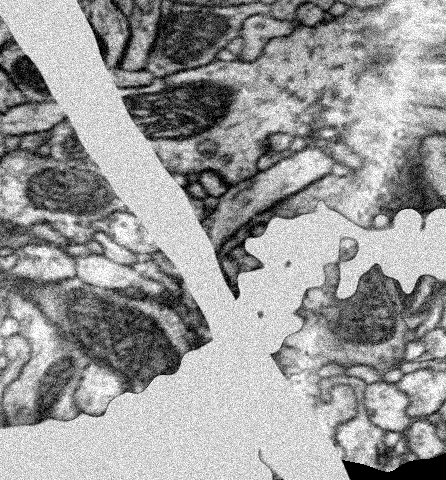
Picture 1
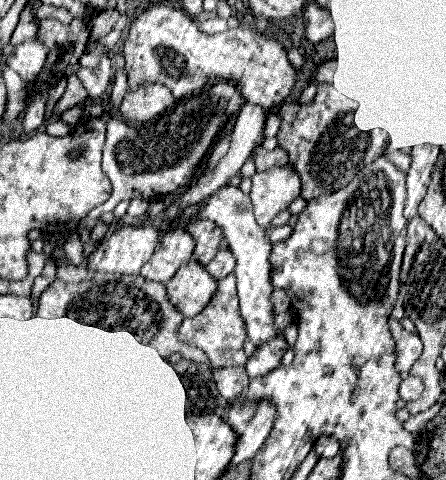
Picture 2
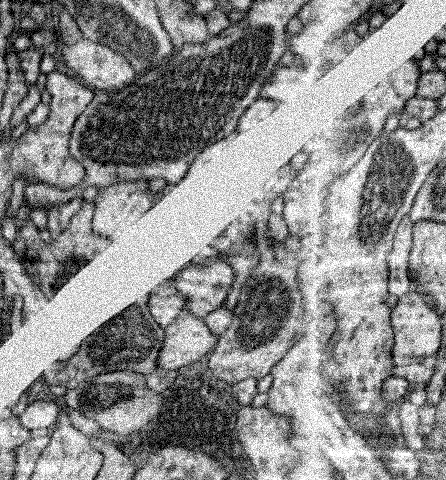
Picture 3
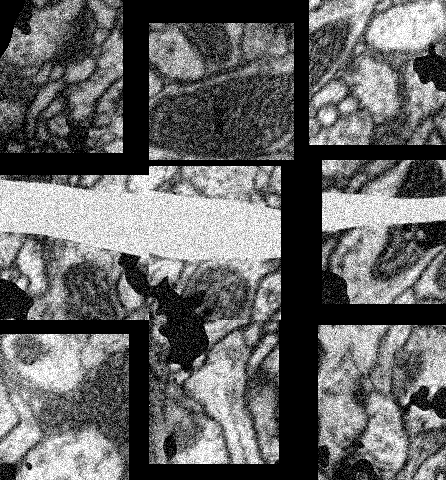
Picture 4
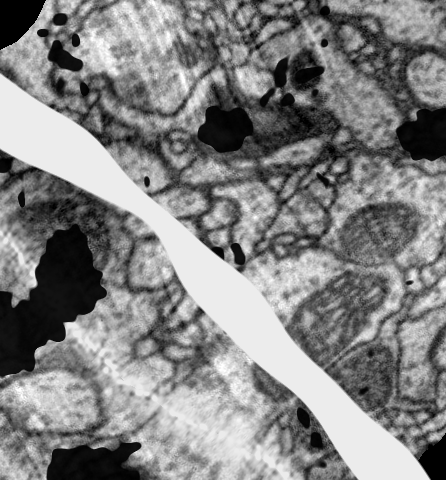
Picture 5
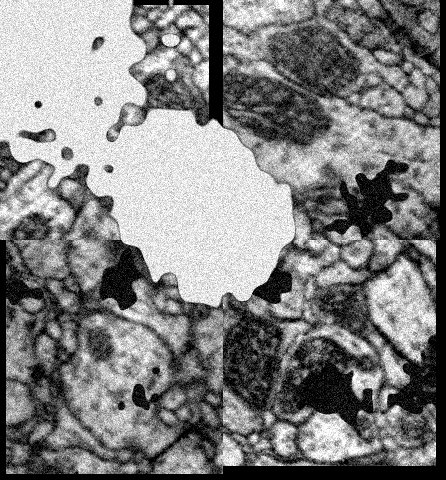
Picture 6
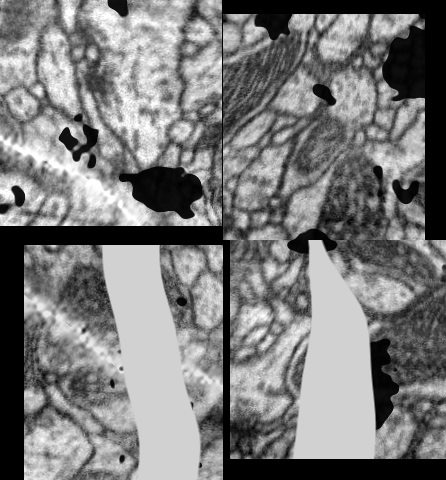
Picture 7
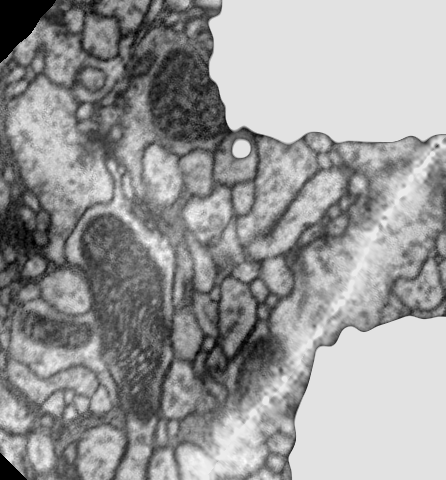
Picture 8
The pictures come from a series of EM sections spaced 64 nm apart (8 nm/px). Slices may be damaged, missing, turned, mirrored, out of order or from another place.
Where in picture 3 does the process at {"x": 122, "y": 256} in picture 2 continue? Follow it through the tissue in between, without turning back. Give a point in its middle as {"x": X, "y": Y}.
{"x": 119, "y": 209}

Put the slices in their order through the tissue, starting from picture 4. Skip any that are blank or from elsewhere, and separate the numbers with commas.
4, 3, 7, 8, 1, 2, 5, 6

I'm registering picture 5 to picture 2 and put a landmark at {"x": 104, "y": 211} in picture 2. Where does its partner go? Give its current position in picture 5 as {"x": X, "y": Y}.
{"x": 159, "y": 121}

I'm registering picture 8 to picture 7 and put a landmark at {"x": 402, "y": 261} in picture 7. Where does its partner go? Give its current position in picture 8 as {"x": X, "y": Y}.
{"x": 57, "y": 331}

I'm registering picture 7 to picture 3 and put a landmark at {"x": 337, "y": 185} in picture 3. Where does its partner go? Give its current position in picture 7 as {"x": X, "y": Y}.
{"x": 302, "y": 191}

